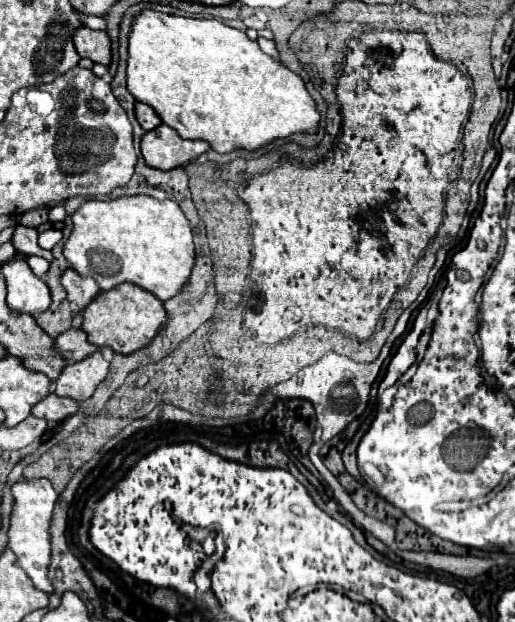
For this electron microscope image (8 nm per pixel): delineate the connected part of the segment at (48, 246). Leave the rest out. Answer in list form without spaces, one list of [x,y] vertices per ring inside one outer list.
[[[46,230],[46,232],[42,232],[40,236],[38,236],[38,244],[40,244],[40,248],[44,248],[44,250],[52,250],[52,246],[58,242],[62,238],[62,232],[60,230]]]

